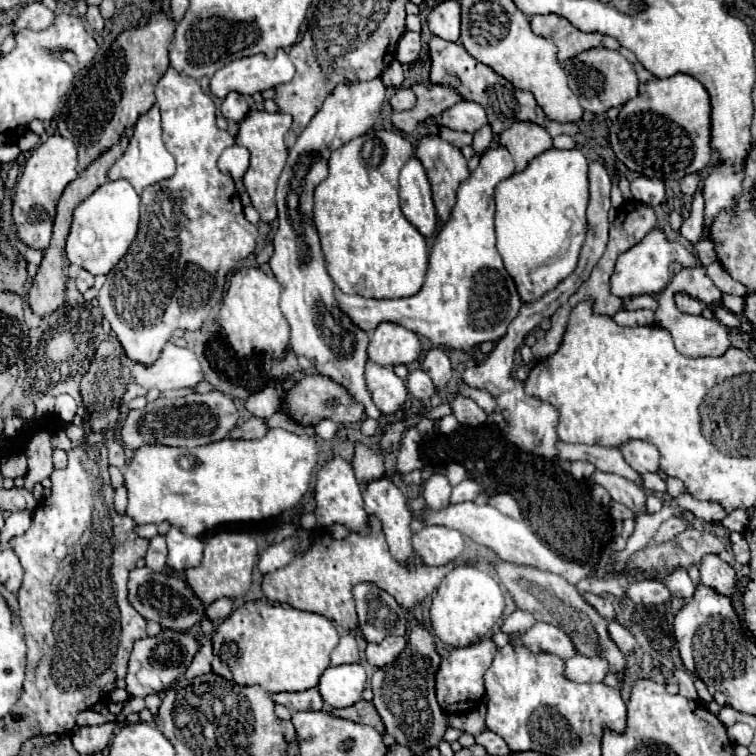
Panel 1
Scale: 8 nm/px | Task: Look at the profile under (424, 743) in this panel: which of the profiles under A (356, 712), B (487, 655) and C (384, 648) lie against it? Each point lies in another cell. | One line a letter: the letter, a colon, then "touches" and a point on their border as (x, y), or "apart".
A: touches (379, 716)
B: touches (435, 691)
C: touches (396, 658)

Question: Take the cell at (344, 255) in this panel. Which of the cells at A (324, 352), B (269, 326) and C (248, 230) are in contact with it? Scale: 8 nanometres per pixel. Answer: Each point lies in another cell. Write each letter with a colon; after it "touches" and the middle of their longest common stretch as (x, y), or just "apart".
A: touches (312, 203)
B: apart
C: apart

